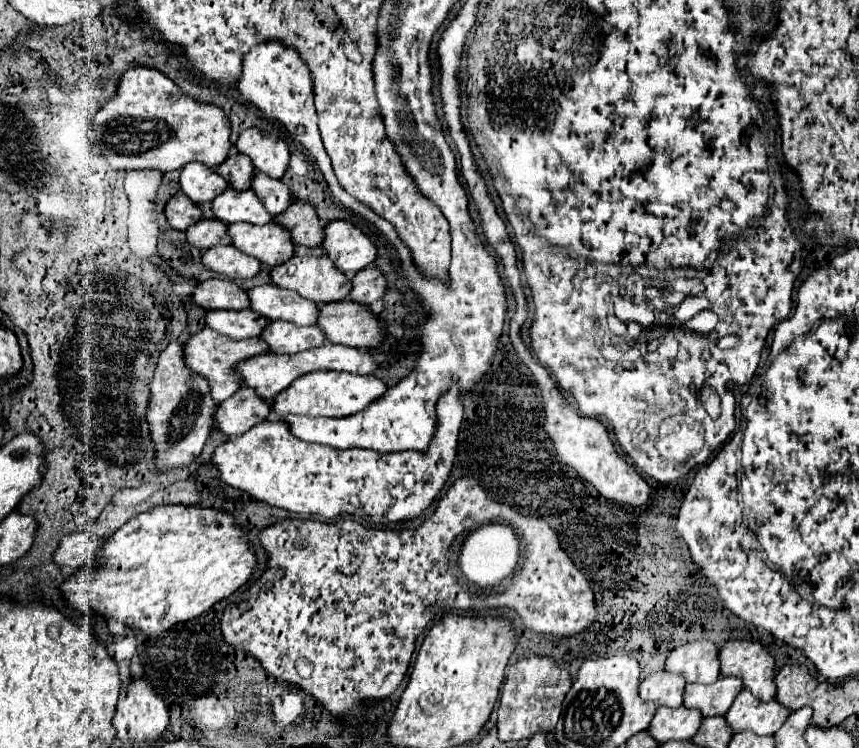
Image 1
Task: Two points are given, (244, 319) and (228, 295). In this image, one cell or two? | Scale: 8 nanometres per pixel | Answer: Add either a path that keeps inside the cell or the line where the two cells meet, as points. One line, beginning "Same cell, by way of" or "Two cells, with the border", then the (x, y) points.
Two cells, with the border (209, 311), (219, 309), (243, 310), (251, 307)

